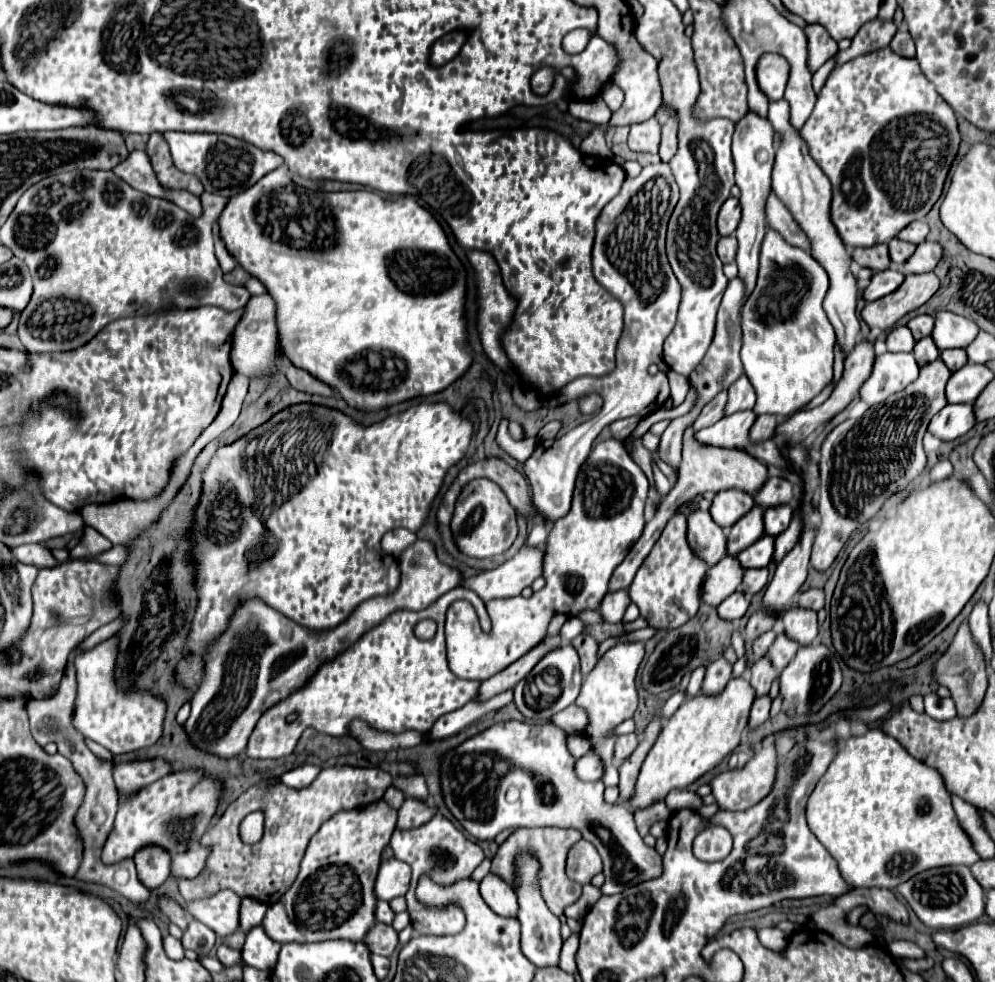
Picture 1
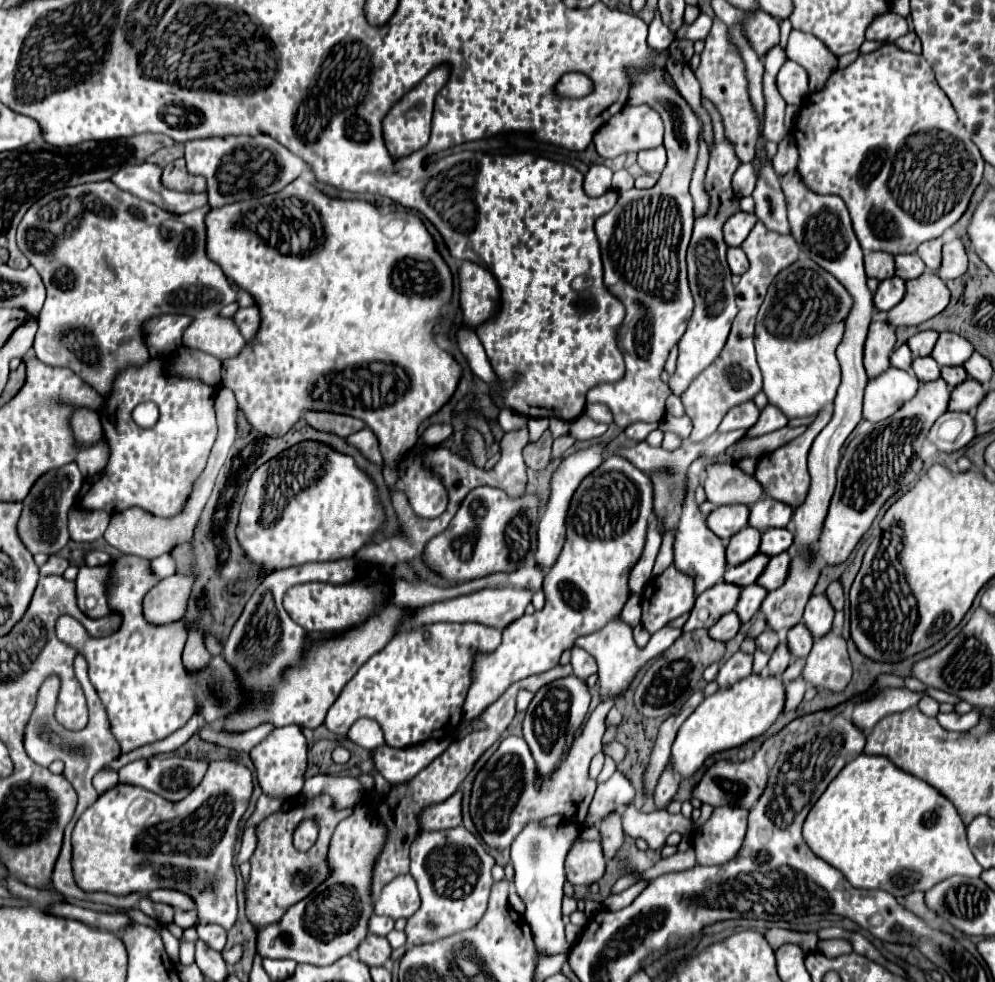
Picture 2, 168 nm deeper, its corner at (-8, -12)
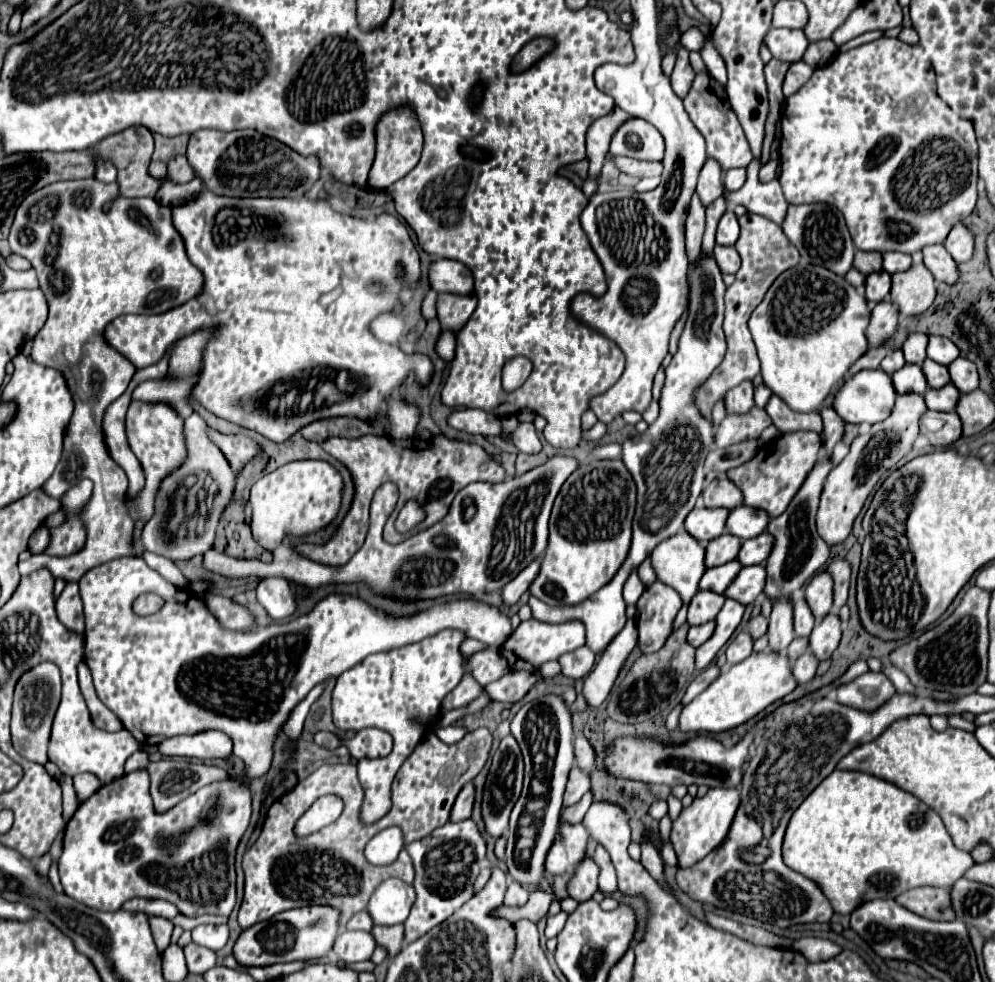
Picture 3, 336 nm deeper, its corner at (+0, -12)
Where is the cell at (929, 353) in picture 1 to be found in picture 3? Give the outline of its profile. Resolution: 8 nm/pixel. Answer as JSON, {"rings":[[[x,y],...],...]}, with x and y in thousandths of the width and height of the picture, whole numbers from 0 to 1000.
{"rings":[[[910,371],[906,377],[902,377],[897,381],[897,391],[904,401],[916,399],[916,397],[928,401],[932,397],[932,385],[928,383],[928,375],[920,371]]]}

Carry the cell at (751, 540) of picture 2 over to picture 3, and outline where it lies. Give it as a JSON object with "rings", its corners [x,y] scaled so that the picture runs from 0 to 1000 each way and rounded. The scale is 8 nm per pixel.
{"rings":[[[725,544],[723,548],[715,550],[711,554],[711,578],[725,576],[729,572],[739,570],[739,566],[745,560],[745,550],[737,544]]]}

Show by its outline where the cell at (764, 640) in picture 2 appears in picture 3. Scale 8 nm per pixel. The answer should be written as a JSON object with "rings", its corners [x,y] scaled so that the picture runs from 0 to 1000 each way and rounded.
{"rings":[[[761,627],[761,629],[757,629],[757,631],[753,633],[753,646],[755,646],[757,652],[765,650],[769,644],[771,644],[771,629]]]}

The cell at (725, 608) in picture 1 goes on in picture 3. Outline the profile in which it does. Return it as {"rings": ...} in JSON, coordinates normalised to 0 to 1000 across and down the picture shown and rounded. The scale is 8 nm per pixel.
{"rings":[[[711,633],[711,635],[705,635],[705,637],[696,637],[692,640],[692,646],[690,646],[690,654],[694,658],[705,658],[707,654],[711,654],[719,644],[719,633]]]}

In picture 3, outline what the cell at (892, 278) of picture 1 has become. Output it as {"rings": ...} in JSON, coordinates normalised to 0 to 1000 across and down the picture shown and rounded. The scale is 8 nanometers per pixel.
{"rings":[[[889,275],[871,281],[871,285],[869,285],[869,303],[875,310],[885,308],[893,299],[893,295],[895,295],[895,281]]]}

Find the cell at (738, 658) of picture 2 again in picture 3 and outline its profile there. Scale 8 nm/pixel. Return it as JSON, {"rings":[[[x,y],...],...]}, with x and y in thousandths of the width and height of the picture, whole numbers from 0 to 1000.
{"rings":[[[751,644],[741,646],[739,652],[731,658],[731,664],[729,664],[729,668],[731,668],[731,676],[737,678],[737,676],[749,672],[751,668],[755,668],[755,664],[757,664],[755,658],[757,658],[757,652],[755,652],[755,648],[753,648]]]}

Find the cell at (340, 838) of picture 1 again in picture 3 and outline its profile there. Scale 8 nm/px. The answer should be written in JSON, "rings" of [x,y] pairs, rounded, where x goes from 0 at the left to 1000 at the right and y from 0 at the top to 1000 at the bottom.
{"rings":[[[305,923],[276,931],[242,949],[234,974],[244,984],[270,984],[278,980],[311,980],[329,974],[341,953],[341,927],[335,923]]]}

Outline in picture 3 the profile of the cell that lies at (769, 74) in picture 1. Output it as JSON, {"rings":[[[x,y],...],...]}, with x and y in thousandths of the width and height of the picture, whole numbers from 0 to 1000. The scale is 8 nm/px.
{"rings":[[[809,63],[795,65],[791,75],[789,75],[789,81],[787,81],[787,96],[789,96],[789,100],[799,96],[813,79],[815,79],[815,67],[813,65],[809,65]]]}

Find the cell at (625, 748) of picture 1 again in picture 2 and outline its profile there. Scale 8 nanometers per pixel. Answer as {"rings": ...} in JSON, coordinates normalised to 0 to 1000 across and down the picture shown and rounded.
{"rings":[[[614,754],[614,756],[610,756],[606,760],[606,768],[612,770],[612,772],[616,772],[618,776],[624,776],[628,772],[628,760],[622,758],[622,756],[618,756],[618,754]]]}

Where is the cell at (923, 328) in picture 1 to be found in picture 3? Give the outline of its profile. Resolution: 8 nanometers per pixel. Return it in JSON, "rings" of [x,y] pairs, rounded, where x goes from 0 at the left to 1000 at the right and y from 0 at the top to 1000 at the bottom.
{"rings":[[[914,340],[912,346],[908,348],[908,360],[914,371],[928,371],[932,365],[930,360],[932,354],[932,340]]]}

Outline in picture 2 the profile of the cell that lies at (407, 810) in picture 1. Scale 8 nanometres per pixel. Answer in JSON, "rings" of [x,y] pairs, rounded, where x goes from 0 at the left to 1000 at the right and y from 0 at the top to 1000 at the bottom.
{"rings":[[[459,804],[451,815],[429,823],[427,829],[423,831],[425,845],[449,845],[461,841],[465,835],[463,815],[465,815],[465,807]]]}

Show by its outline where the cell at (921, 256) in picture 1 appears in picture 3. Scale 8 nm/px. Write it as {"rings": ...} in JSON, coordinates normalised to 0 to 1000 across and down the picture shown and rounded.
{"rings":[[[960,228],[954,240],[950,242],[948,251],[962,269],[968,269],[978,259],[978,238],[968,228]]]}

